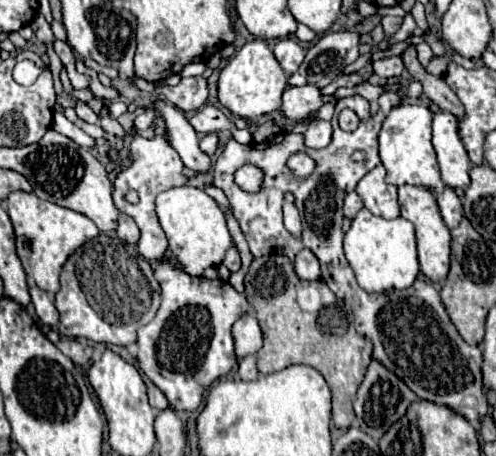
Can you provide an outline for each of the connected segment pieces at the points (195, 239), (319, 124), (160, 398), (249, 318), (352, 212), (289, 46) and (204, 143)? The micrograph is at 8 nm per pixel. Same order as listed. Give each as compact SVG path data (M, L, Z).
M183 185L159 193L157 215L169 239L169 249L173 251L175 259L185 267L189 275L199 277L207 267L223 263L227 249L233 247L233 237L225 225L223 211L203 189Z
M313 119L309 123L309 129L305 131L305 145L313 147L313 149L323 149L331 143L331 123L323 121L323 119Z
M149 385L149 403L151 403L151 407L157 409L157 411L165 411L165 409L169 407L167 397L165 397L163 391L157 389L155 385Z
M243 313L235 323L233 323L233 339L235 339L235 353L237 359L243 359L245 355L255 355L261 345L261 329L253 313Z
M353 191L353 193L349 193L349 195L345 197L345 207L343 207L345 217L353 219L361 209L363 209L363 201L361 201L361 197L359 197L355 191Z
M285 37L285 39L277 41L277 45L275 45L275 57L277 57L279 65L283 67L283 71L287 75L291 75L301 65L301 61L305 57L305 51L303 51L303 47L295 39Z
M209 133L201 139L201 151L205 151L207 155L213 155L217 151L217 147L219 147L219 137L217 135Z

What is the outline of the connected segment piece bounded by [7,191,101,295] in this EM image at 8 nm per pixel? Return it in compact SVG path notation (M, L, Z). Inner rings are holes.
M15 191L7 199L7 211L15 229L17 255L27 277L31 277L47 295L55 295L59 291L59 273L69 255L73 255L83 243L97 237L101 231L85 215L55 205L51 201L41 201L35 193Z

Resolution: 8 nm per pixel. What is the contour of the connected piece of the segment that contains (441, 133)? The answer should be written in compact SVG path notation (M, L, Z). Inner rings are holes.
M439 111L433 117L433 147L437 153L441 181L453 189L467 189L469 179L469 157L463 141L457 133L457 119L451 113Z

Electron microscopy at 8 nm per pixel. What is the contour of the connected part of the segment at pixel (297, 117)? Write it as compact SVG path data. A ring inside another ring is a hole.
M305 85L305 87L289 87L283 93L281 113L293 121L303 121L309 115L317 113L321 105L335 103L333 95L323 95L319 87Z

